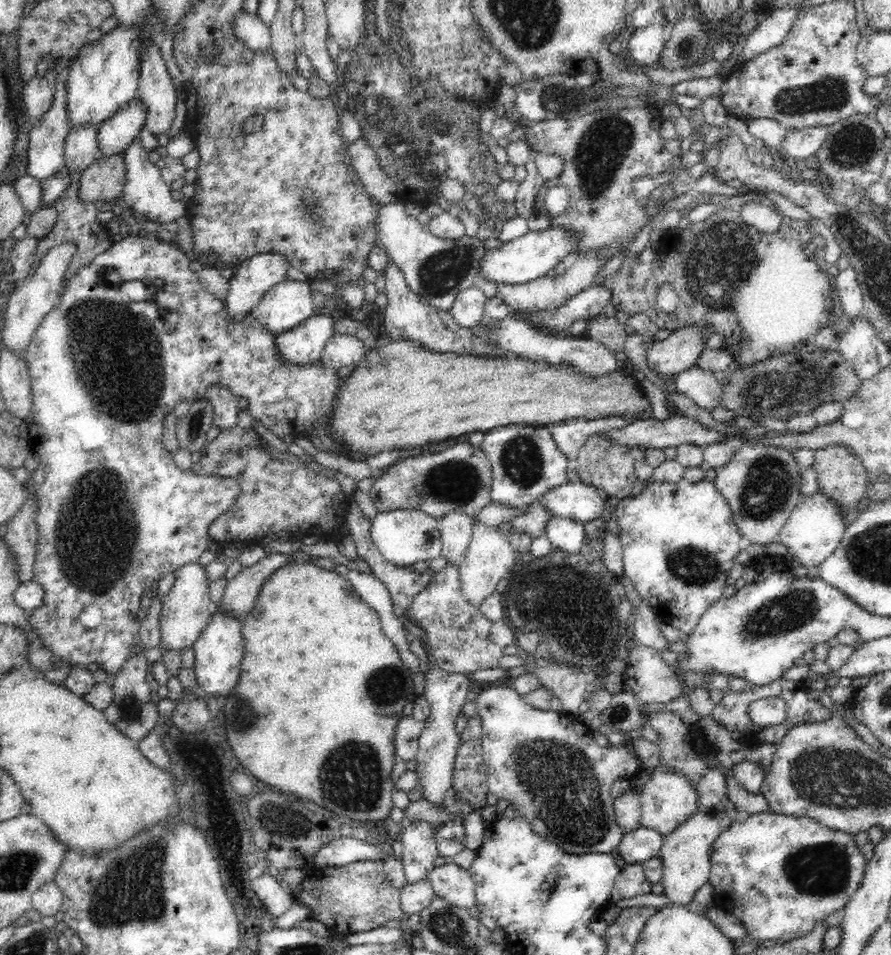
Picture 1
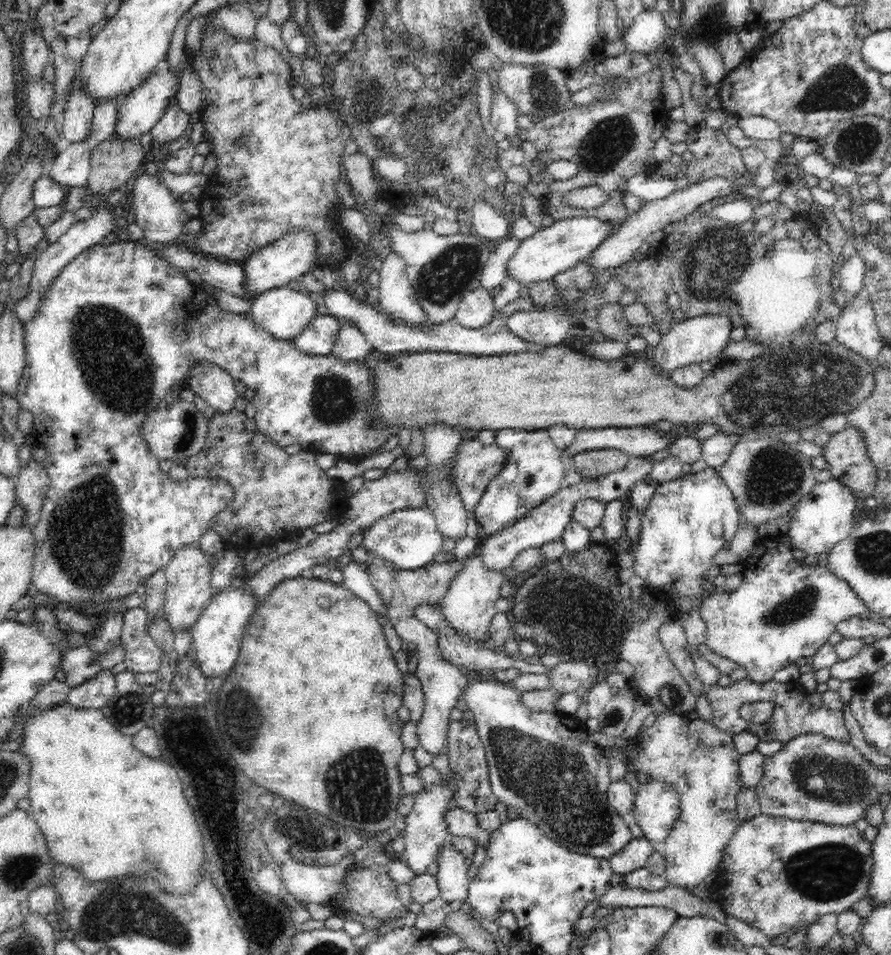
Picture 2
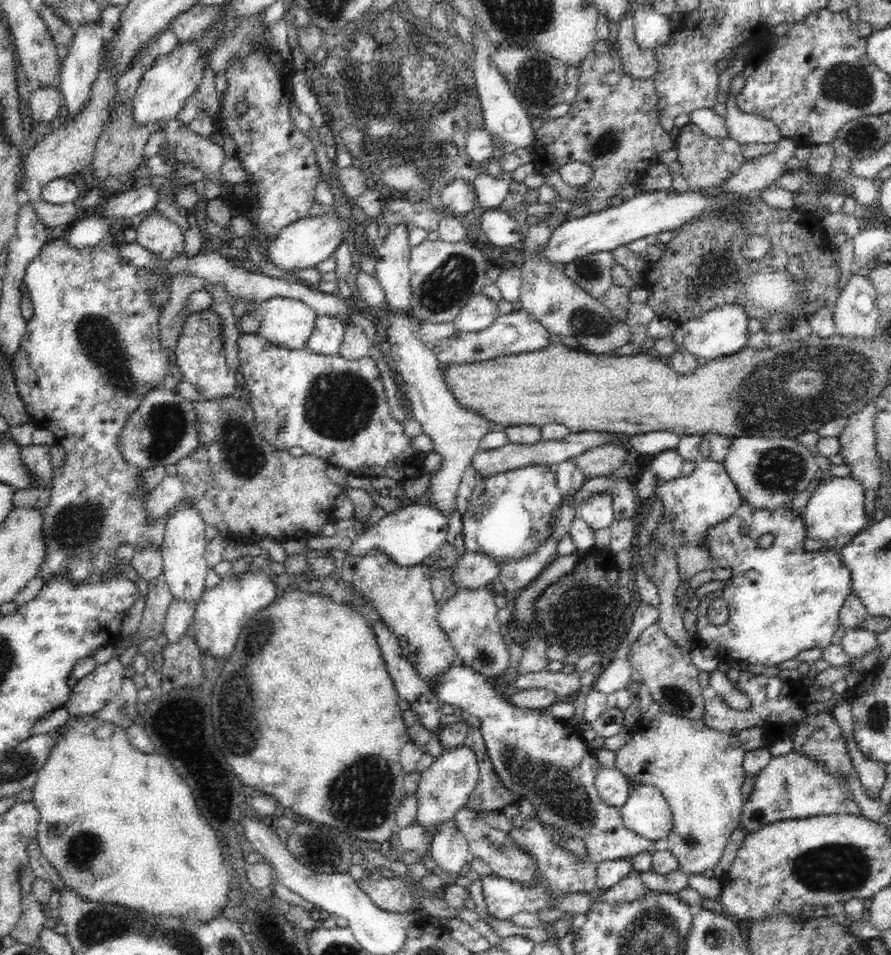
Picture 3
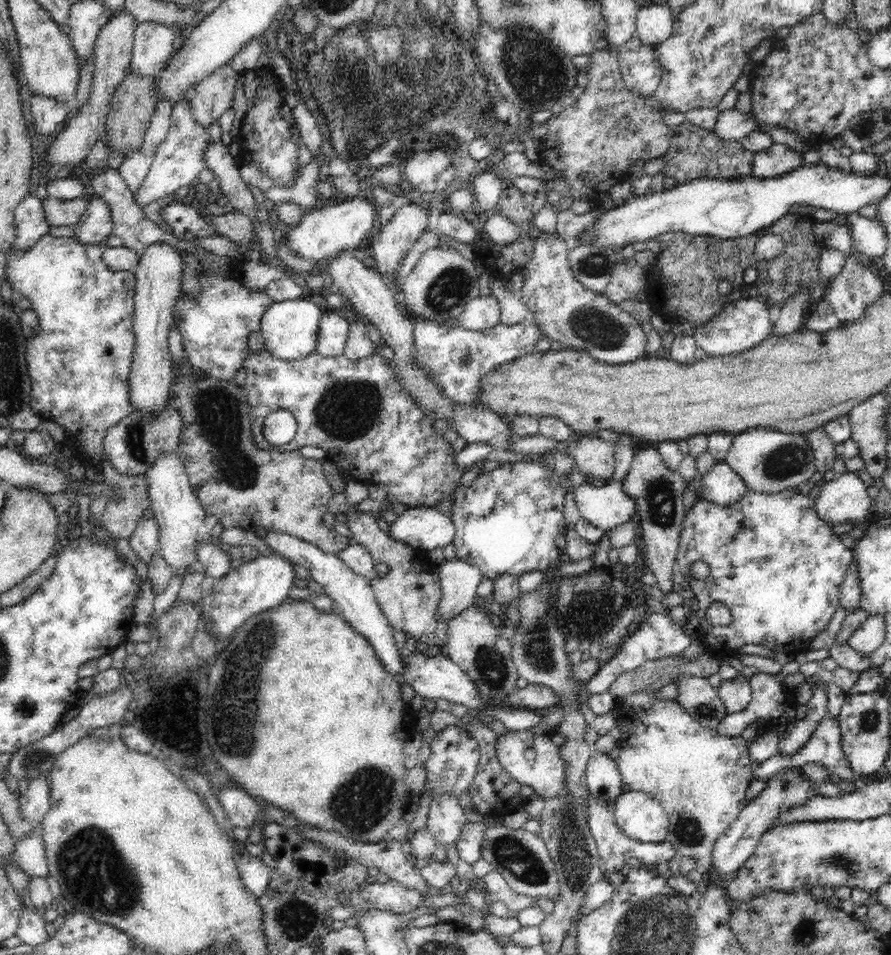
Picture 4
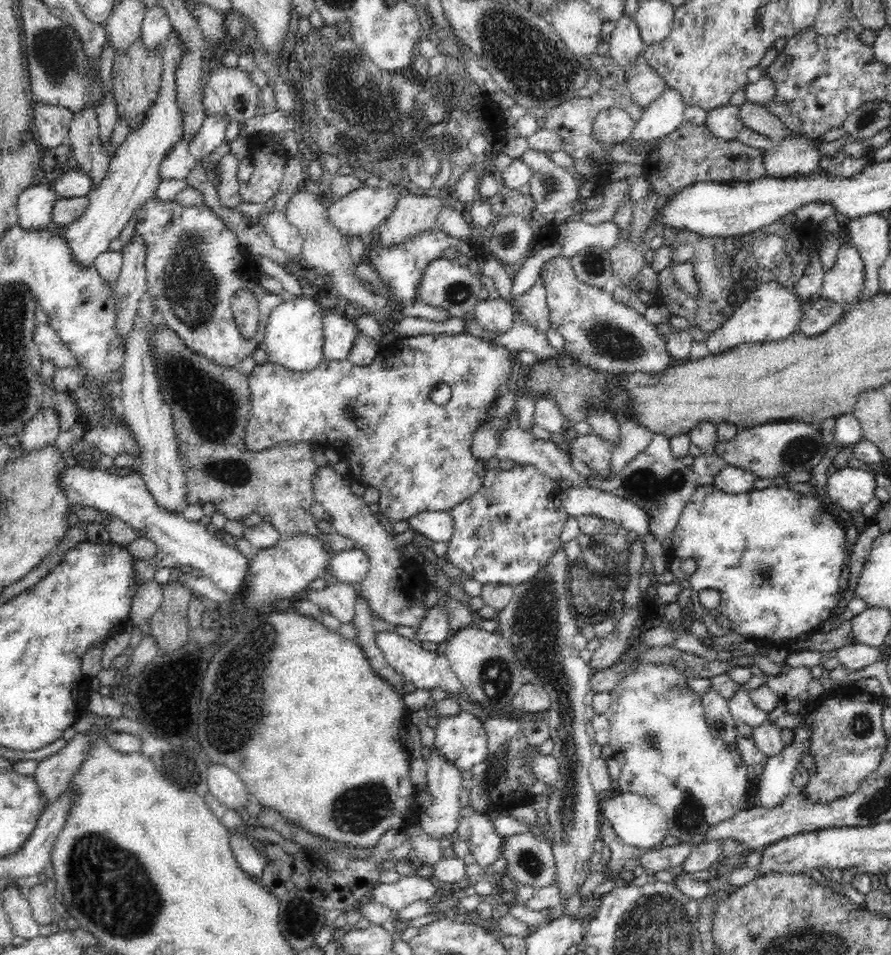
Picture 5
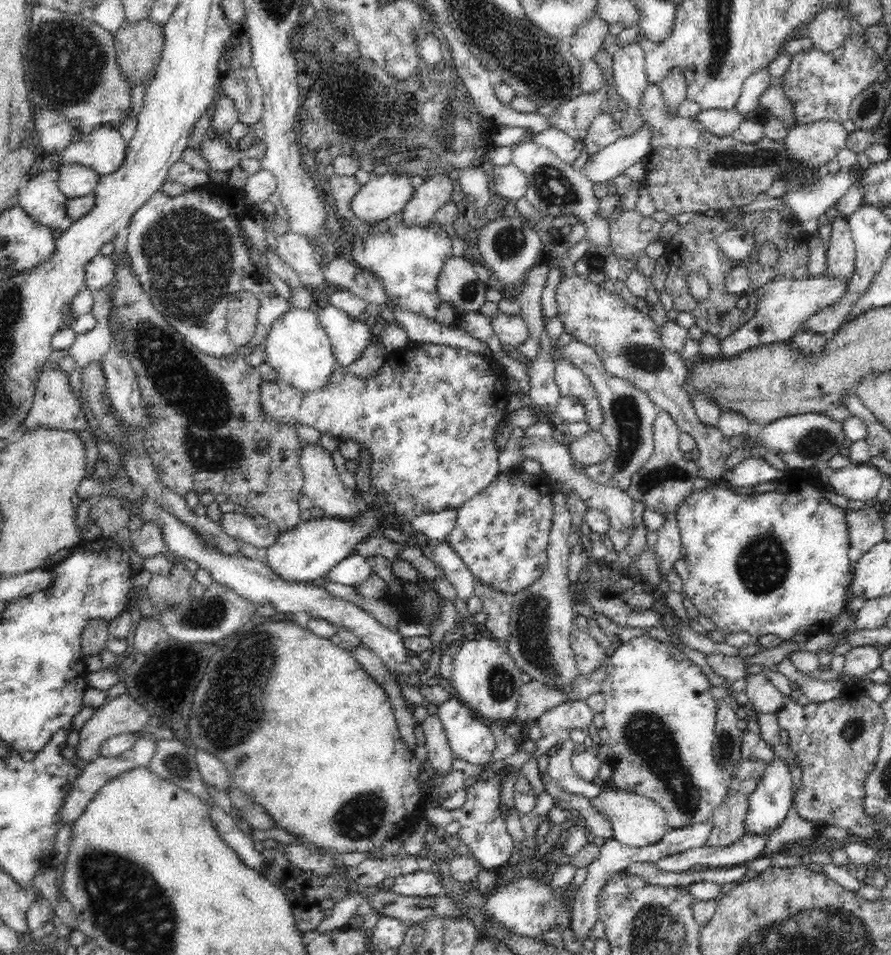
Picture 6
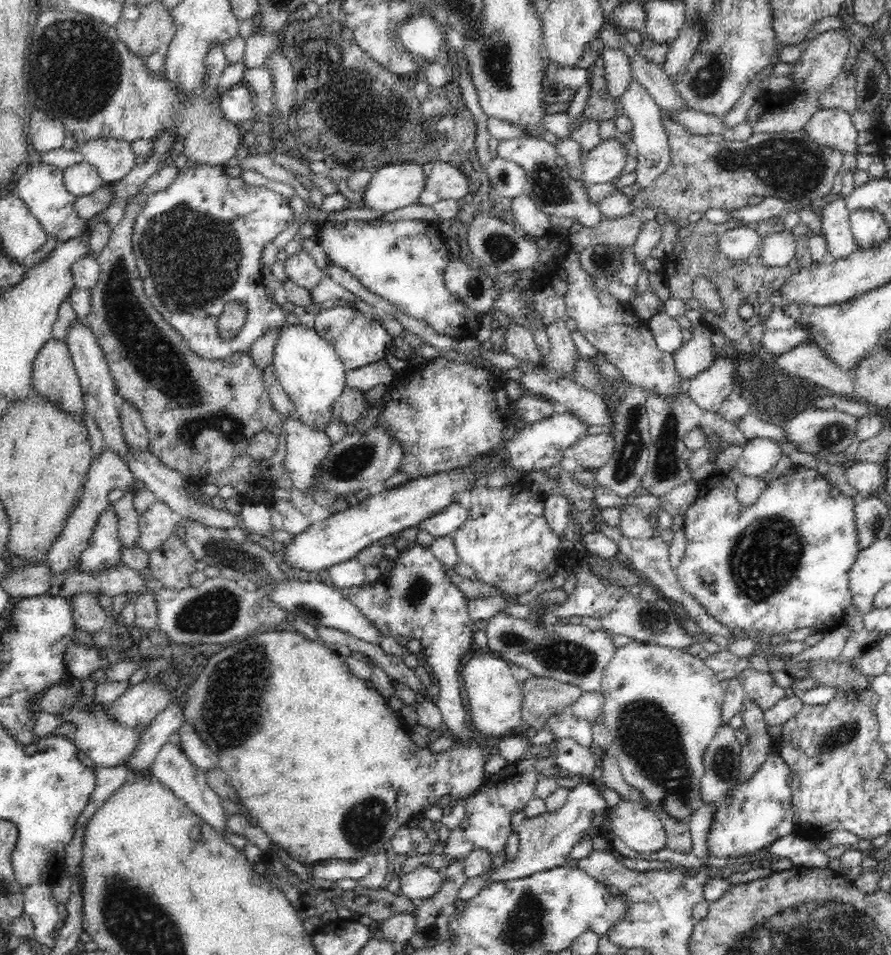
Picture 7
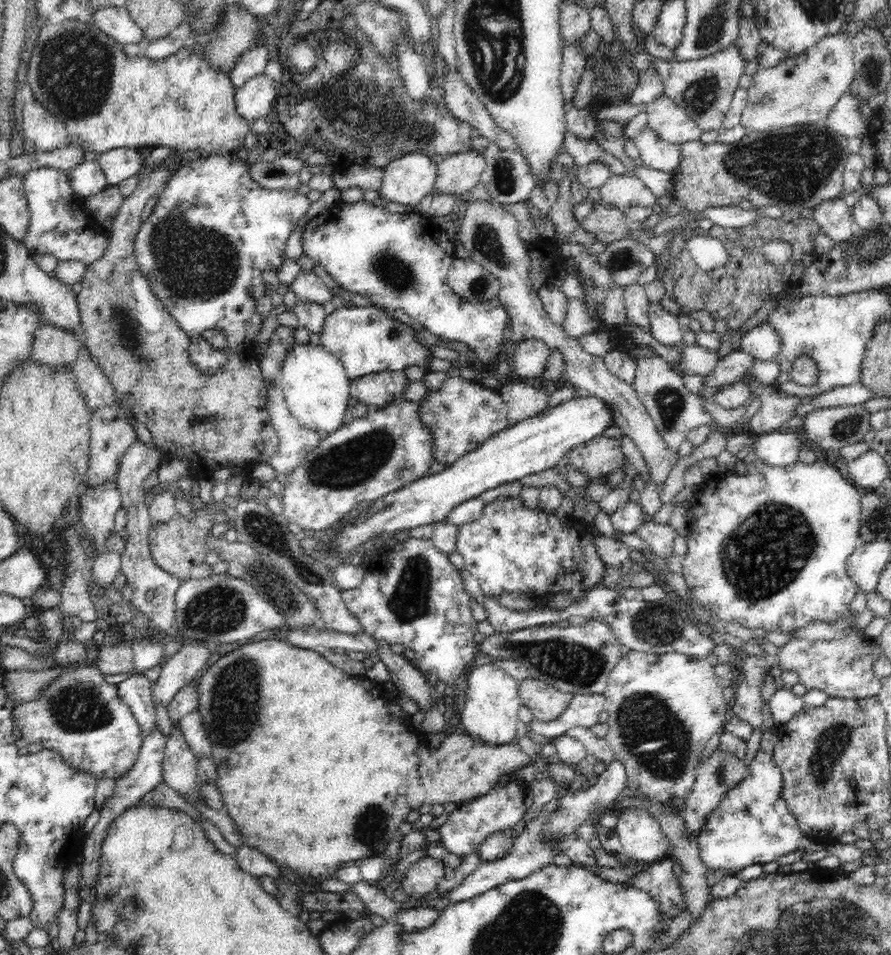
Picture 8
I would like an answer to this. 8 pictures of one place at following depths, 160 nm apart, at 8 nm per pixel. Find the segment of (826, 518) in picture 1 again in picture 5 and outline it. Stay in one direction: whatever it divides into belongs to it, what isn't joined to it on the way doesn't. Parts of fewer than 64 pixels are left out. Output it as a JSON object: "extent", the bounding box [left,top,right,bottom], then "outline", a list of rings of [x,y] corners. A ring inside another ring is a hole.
{"extent":[825,469,875,513],"outline":[[[837,469],[828,477],[825,491],[830,502],[840,506],[842,510],[848,513],[861,510],[864,504],[868,504],[875,497],[875,476],[871,471],[863,469]]]}

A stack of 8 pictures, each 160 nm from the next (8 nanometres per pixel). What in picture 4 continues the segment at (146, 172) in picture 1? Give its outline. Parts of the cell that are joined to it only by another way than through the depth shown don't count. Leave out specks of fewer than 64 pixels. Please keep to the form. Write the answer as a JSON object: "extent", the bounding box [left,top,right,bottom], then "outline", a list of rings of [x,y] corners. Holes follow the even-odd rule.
{"extent":[127,243,182,417],"outline":[[[168,243],[148,245],[136,267],[134,314],[134,356],[130,366],[130,378],[127,390],[130,391],[130,401],[134,411],[140,411],[154,417],[166,408],[169,402],[169,387],[174,375],[172,374],[171,354],[168,350],[168,333],[174,316],[174,304],[178,300],[182,284],[182,256],[178,248]]]}

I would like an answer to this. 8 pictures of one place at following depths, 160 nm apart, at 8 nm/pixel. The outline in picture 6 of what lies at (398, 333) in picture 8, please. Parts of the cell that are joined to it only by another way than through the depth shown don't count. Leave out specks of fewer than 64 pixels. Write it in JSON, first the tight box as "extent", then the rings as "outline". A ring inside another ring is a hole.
{"extent":[318,302,372,367],"outline":[[[322,302],[318,322],[325,328],[337,365],[348,367],[360,358],[366,345],[372,342],[370,328],[356,318],[350,318],[338,308]]]}

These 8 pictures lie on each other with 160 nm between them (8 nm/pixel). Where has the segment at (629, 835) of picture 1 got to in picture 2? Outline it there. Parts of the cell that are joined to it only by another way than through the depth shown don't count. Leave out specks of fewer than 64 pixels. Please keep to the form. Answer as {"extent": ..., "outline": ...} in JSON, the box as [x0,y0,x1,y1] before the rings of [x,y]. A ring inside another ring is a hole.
{"extent":[609,837,659,879],"outline":[[[632,837],[620,852],[609,858],[615,879],[621,879],[634,869],[644,867],[650,854],[657,849],[659,849],[659,846],[646,837]]]}

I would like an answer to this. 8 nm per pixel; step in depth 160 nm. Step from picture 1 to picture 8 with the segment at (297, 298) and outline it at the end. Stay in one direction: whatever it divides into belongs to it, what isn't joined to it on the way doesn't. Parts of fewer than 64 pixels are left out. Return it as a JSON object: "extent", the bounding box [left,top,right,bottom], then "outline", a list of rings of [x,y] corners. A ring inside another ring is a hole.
{"extent":[279,343,351,438],"outline":[[[296,343],[286,353],[281,366],[279,385],[285,395],[285,402],[291,415],[302,425],[316,431],[318,437],[326,438],[344,424],[349,414],[351,381],[340,359],[324,349],[322,345]]]}

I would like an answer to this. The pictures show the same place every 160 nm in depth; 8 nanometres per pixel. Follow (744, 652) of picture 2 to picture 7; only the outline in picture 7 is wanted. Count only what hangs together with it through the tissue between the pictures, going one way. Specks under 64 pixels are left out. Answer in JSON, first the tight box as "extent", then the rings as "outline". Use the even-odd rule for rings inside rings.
{"extent":[675,466,861,636],"outline":[[[792,466],[777,478],[767,477],[766,488],[758,496],[758,500],[748,507],[743,506],[737,499],[736,483],[726,473],[715,473],[707,479],[698,483],[698,498],[688,507],[683,520],[684,534],[686,535],[686,547],[684,557],[681,559],[675,570],[680,587],[706,609],[706,613],[712,616],[720,624],[728,627],[730,631],[739,635],[748,633],[751,636],[784,635],[802,628],[816,628],[820,632],[834,630],[838,625],[843,624],[846,608],[852,602],[852,594],[849,590],[849,572],[854,564],[861,548],[857,537],[855,525],[855,501],[834,487],[826,476],[817,470],[808,469],[803,466]]]}

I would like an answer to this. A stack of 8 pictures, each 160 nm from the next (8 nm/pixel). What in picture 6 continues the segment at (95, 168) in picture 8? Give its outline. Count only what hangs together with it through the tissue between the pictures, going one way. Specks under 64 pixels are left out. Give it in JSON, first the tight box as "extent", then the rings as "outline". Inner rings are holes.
{"extent":[58,164,101,199],"outline":[[[76,164],[59,167],[58,175],[58,187],[67,199],[93,193],[101,178],[92,168]]]}

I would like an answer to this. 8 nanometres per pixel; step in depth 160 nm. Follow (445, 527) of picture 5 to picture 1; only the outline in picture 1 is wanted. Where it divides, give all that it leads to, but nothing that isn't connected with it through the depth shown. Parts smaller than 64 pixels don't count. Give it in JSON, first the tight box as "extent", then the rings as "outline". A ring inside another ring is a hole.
{"extent":[370,509,443,567],"outline":[[[414,509],[377,512],[371,520],[370,535],[382,556],[399,567],[409,567],[415,562],[434,560],[443,551],[442,533],[438,528],[438,519]]]}

